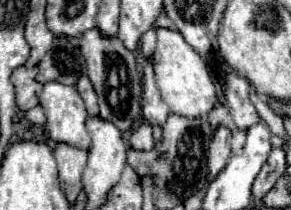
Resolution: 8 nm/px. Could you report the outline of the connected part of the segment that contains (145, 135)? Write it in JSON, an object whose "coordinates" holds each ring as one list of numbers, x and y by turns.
{"coordinates":[[142,123,138,129,132,131,130,143,132,143,134,149,140,149,140,151,152,149,152,147,154,147,154,141,152,141,152,127,150,127,148,123]]}

